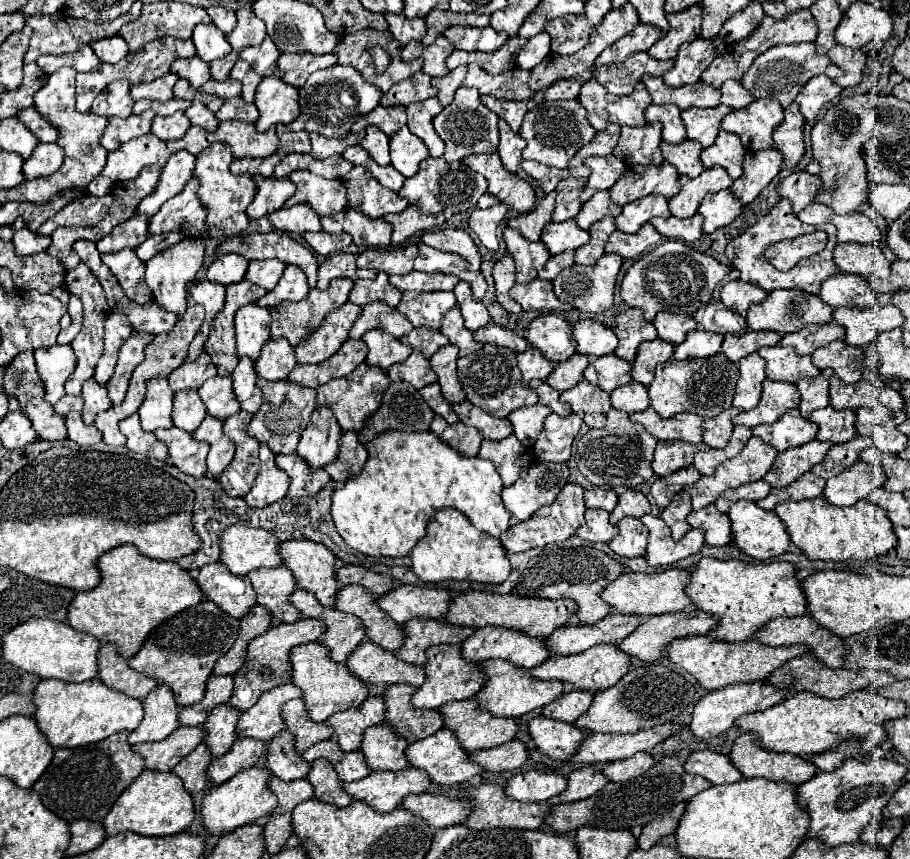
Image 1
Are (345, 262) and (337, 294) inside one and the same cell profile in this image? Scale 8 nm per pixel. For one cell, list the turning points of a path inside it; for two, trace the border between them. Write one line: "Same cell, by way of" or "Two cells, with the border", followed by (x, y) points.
Two cells, with the border (317, 287), (319, 290), (325, 291), (326, 289), (329, 289), (330, 283), (333, 280), (336, 280), (337, 278), (351, 279), (354, 283)

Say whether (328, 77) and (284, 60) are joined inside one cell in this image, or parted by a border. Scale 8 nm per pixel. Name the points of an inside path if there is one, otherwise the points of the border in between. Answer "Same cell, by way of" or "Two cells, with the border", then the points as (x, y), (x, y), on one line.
Two cells, with the border (298, 89), (305, 85), (305, 82), (313, 72), (338, 64)

